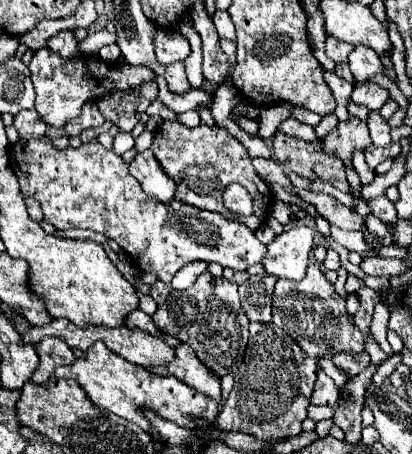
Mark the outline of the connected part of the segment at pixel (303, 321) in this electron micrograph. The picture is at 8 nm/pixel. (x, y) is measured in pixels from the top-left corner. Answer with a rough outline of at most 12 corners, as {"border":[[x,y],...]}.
{"border":[[317,263],[277,279],[273,323],[315,357],[365,351]]}

